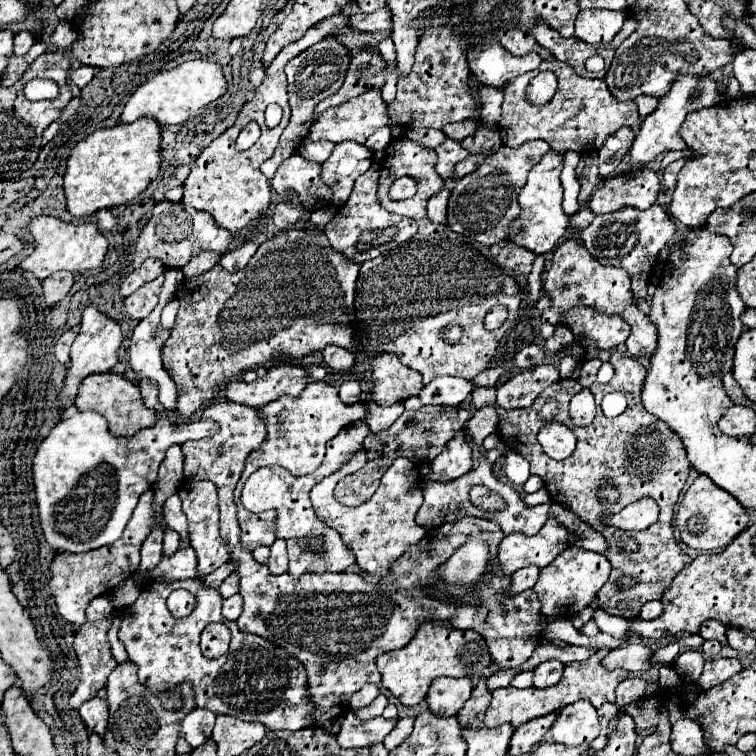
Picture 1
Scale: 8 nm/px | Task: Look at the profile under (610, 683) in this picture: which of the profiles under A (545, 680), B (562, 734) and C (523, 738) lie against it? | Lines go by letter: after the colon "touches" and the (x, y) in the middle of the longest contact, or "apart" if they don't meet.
A: touches (551, 685)
B: touches (579, 699)
C: touches (536, 717)

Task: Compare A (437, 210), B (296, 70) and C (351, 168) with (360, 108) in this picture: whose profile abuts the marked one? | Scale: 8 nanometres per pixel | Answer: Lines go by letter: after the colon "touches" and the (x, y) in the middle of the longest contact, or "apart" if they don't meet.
A: apart
B: touches (309, 128)
C: touches (351, 140)

